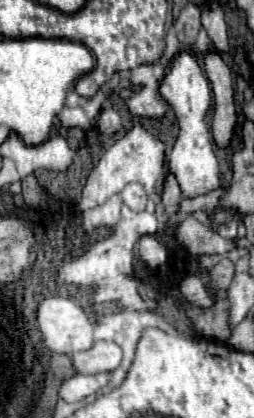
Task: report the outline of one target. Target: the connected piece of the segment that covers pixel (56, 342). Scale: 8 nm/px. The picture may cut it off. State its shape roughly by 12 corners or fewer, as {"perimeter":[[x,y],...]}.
{"perimeter":[[46,298],[38,326],[52,352],[88,350],[92,322],[72,298]]}

